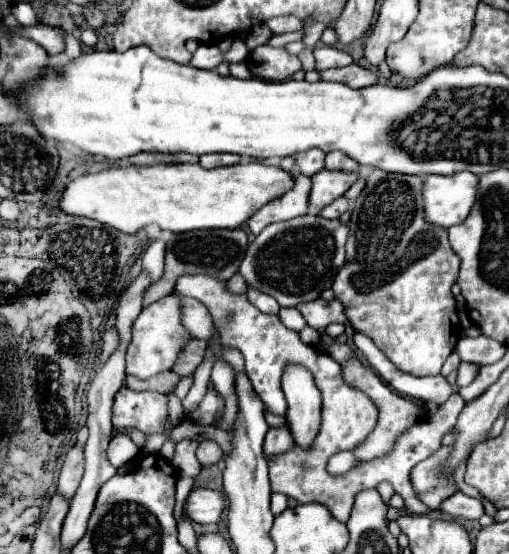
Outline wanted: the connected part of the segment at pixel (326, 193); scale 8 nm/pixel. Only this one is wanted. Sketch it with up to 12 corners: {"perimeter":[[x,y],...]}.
{"perimeter":[[321,169],[311,177],[309,203],[323,209],[361,173]]}

